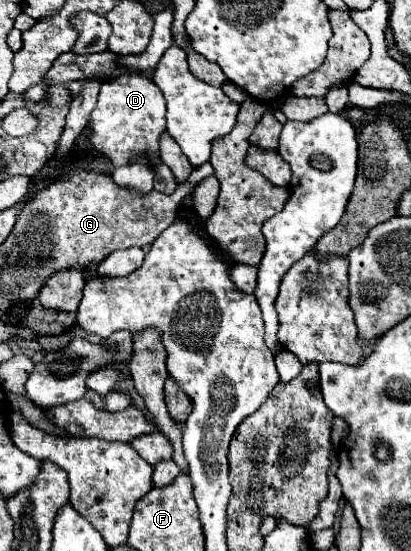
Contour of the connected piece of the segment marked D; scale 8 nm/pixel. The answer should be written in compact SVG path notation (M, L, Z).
M123 72L115 80L107 80L99 90L97 108L91 114L91 142L115 166L139 162L155 166L159 158L159 136L165 130L163 92L153 80L139 72Z

